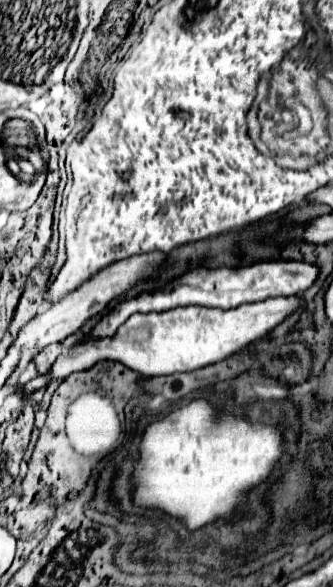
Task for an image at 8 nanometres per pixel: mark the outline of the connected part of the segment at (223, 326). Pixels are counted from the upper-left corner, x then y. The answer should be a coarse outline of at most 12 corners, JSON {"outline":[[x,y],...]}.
{"outline":[[302,295],[234,309],[136,313],[114,337],[76,345],[64,379],[114,359],[146,375],[196,371],[264,337]]}

